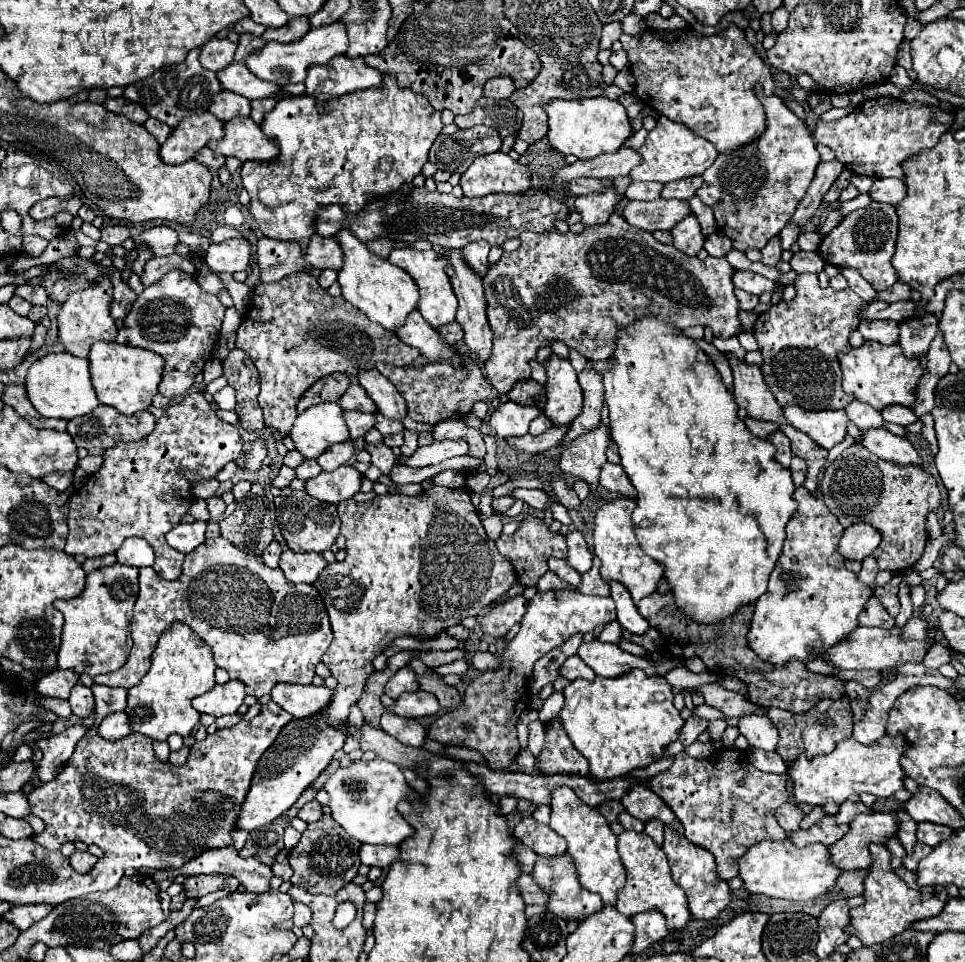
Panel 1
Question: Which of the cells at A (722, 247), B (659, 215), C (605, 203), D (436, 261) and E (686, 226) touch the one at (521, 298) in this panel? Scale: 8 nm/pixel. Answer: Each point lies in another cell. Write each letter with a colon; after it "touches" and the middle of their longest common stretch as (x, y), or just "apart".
A: touches (716, 256)
B: touches (635, 226)
C: touches (601, 224)
D: apart
E: touches (683, 252)

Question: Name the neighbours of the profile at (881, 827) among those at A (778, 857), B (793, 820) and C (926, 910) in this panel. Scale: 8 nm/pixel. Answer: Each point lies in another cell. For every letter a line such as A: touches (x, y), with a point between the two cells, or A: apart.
A: touches (833, 861)
B: apart
C: touches (870, 852)

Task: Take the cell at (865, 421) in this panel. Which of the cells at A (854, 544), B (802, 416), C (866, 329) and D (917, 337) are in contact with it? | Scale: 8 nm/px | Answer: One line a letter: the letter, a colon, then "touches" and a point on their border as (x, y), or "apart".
A: apart
B: touches (847, 414)
C: apart
D: apart

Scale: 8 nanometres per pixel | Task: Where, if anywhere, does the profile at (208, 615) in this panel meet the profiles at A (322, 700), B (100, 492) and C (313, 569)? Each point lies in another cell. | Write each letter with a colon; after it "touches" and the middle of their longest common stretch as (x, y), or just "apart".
A: touches (289, 682)
B: touches (166, 578)
C: touches (290, 580)

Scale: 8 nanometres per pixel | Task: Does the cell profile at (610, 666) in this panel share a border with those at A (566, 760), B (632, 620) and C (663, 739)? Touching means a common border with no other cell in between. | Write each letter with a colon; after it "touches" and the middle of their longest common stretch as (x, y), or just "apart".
A: apart
B: apart
C: touches (614, 676)

